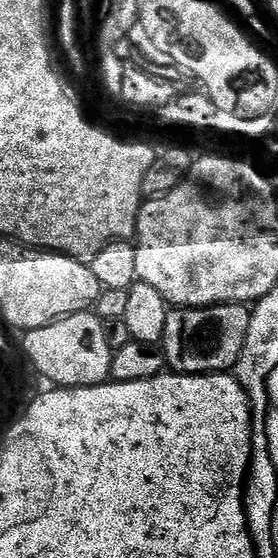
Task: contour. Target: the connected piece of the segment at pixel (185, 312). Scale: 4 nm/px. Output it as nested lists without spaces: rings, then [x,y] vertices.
[[[223,302],[220,306],[169,309],[162,339],[167,369],[177,374],[215,374],[231,371],[242,356],[251,319],[249,307],[234,302]]]

